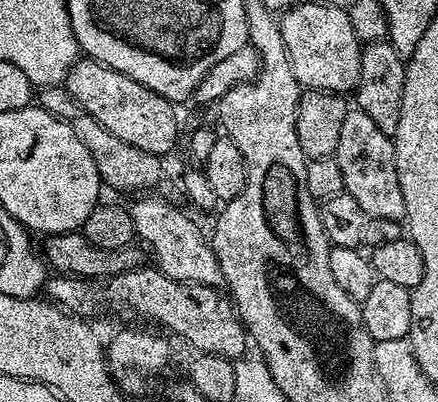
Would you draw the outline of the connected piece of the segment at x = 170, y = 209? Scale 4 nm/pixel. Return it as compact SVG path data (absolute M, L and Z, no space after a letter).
M153 196L138 197L138 202L134 206L130 205L128 211L133 221L134 235L147 247L156 269L164 272L171 280L224 287L225 277L206 231L204 234L179 207L172 206L167 199L149 197Z

